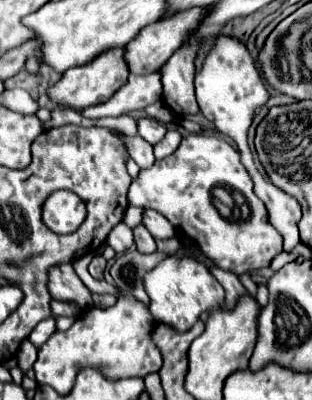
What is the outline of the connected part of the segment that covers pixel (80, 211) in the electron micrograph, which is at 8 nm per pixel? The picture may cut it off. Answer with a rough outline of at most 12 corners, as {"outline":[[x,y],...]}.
{"outline":[[70,191],[50,193],[42,221],[56,233],[76,231],[84,201]]}

